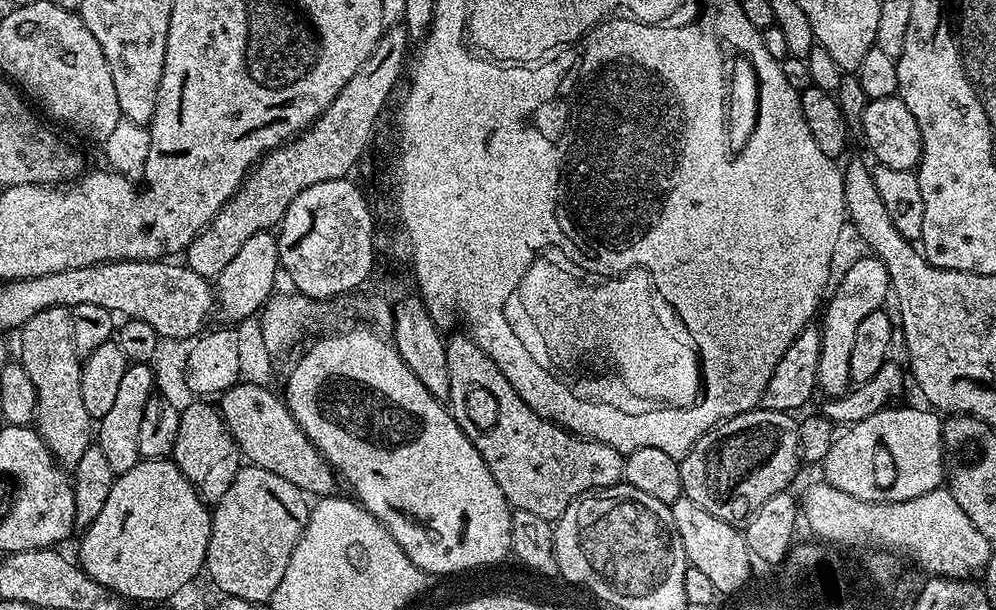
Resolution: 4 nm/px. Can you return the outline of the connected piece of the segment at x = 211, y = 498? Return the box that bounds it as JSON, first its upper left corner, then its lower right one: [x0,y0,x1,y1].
[171,402,242,502]

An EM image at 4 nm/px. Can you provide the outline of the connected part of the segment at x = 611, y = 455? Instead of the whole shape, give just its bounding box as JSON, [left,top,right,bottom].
[446,336,625,521]

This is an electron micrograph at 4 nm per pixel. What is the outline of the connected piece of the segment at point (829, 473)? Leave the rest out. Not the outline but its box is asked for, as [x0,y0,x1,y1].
[822,407,945,504]

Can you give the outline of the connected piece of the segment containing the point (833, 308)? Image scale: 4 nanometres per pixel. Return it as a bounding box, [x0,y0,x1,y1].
[816,254,890,398]

